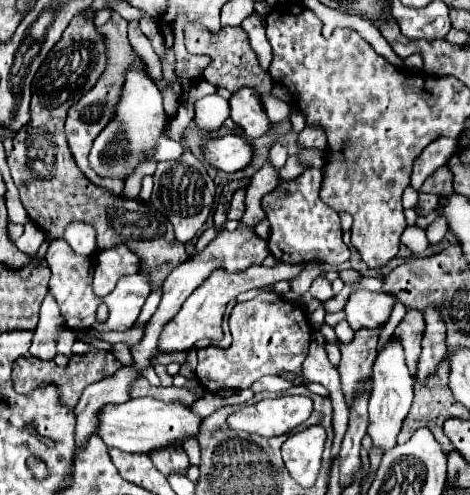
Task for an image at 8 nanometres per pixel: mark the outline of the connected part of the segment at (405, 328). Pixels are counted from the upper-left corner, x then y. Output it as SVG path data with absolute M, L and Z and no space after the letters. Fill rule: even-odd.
M408 309L406 317L400 321L394 333L398 333L404 353L406 353L406 363L410 373L416 373L416 359L420 355L420 341L424 335L424 315L418 309Z

